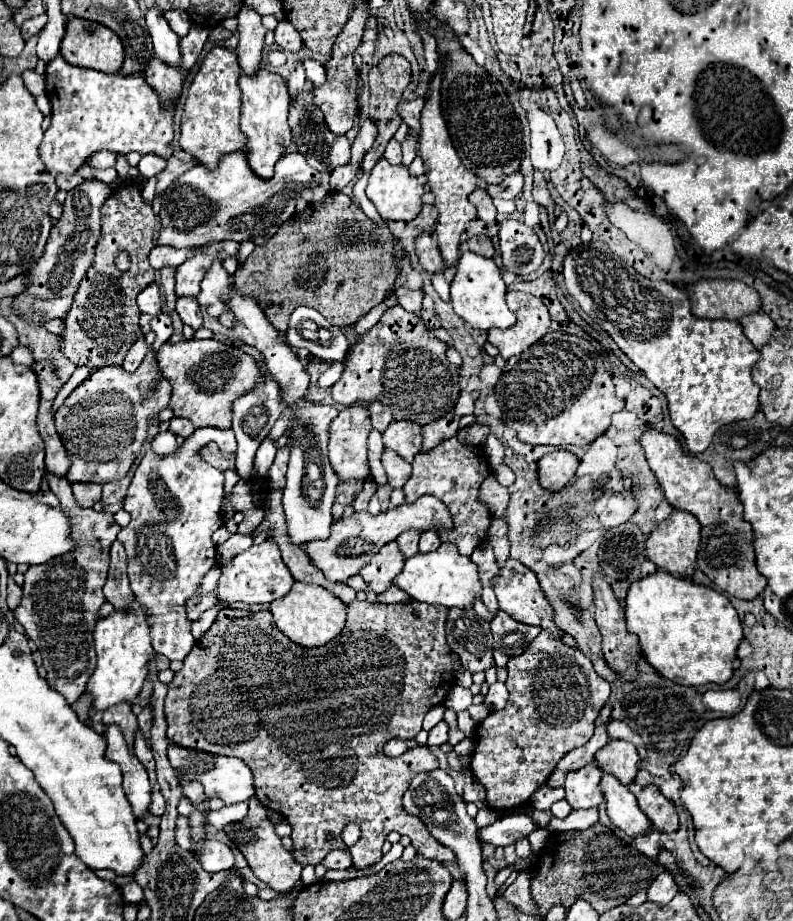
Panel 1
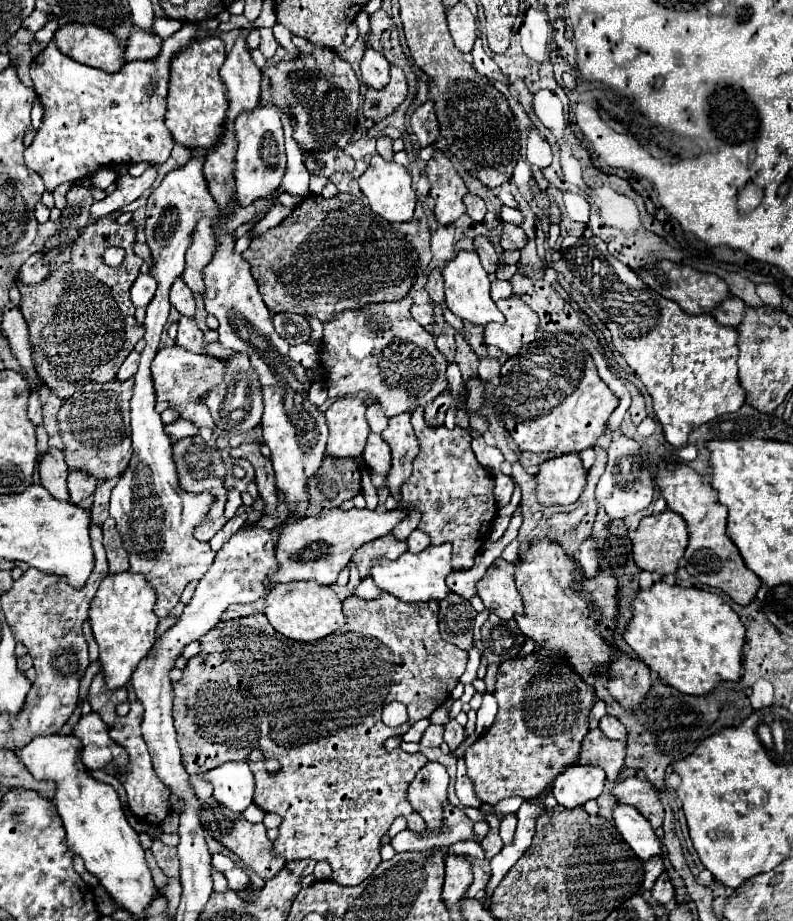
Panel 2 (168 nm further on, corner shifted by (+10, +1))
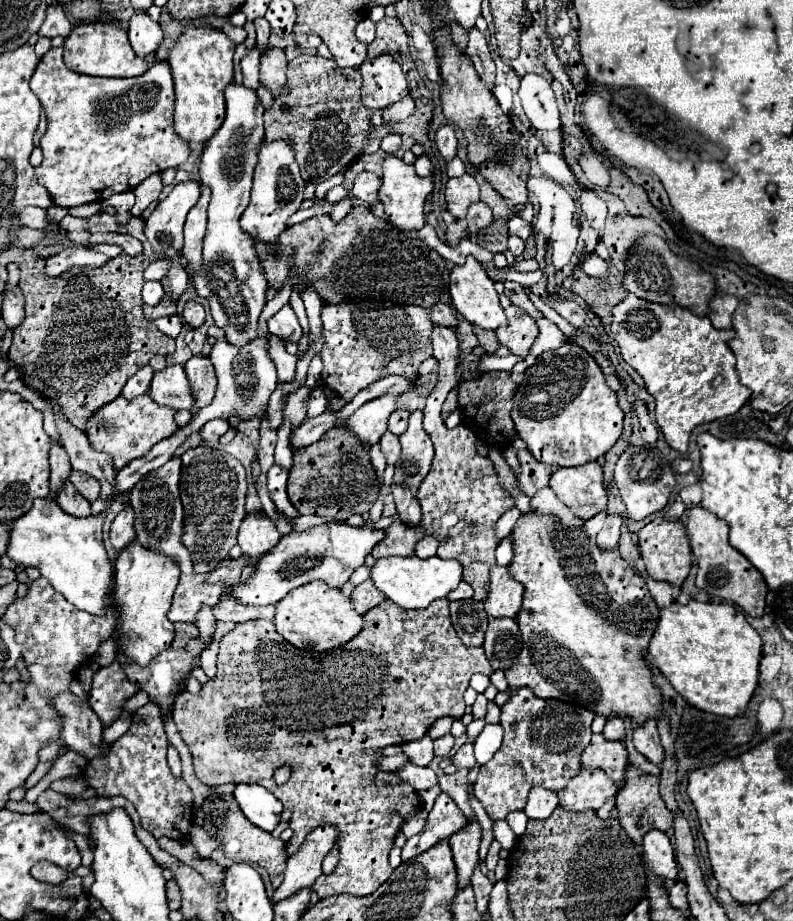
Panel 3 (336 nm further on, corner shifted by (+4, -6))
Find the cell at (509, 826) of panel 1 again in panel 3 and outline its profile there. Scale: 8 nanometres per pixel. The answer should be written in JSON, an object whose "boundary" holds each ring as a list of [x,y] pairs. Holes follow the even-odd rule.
{"boundary":[[[441,792],[439,798],[435,800],[433,810],[427,816],[427,824],[423,826],[423,830],[405,842],[401,858],[411,860],[411,858],[423,854],[437,842],[449,840],[449,836],[453,836],[453,832],[459,832],[461,828],[465,828],[465,824],[469,824],[469,822],[463,816],[463,812],[455,806],[455,802],[445,792]]]}

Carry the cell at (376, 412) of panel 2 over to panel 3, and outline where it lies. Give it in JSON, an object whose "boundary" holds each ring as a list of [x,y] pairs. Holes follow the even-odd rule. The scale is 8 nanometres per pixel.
{"boundary":[[[395,410],[387,420],[387,430],[395,432],[395,436],[403,434],[405,428],[407,428],[407,418],[409,418],[407,410]]]}

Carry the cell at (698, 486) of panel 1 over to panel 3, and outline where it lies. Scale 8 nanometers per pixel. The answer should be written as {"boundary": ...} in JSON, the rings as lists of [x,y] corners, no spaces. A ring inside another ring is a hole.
{"boundary":[[[693,504],[693,506],[689,506],[689,510],[685,514],[685,526],[687,526],[687,534],[691,538],[693,558],[699,560],[697,578],[695,578],[697,588],[705,590],[709,596],[717,596],[721,600],[735,602],[749,616],[761,616],[763,608],[765,608],[767,584],[765,584],[763,576],[757,572],[757,568],[753,568],[751,562],[729,544],[729,538],[727,538],[729,524],[725,520],[713,516],[713,512],[701,508],[701,504]]]}

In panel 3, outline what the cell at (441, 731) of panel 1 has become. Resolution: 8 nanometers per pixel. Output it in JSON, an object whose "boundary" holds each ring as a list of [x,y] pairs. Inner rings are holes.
{"boundary":[[[445,734],[435,740],[435,756],[447,756],[455,746],[455,738],[451,734]]]}

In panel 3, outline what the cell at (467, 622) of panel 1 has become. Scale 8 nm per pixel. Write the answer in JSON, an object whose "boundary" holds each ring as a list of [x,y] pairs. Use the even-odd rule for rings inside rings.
{"boundary":[[[457,600],[451,602],[451,622],[467,648],[483,646],[483,636],[489,624],[489,616],[479,600]]]}

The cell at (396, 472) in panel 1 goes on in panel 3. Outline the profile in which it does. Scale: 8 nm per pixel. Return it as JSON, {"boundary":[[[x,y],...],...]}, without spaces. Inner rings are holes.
{"boundary":[[[385,432],[379,440],[379,446],[381,446],[381,452],[387,460],[387,464],[395,464],[399,460],[399,452],[401,452],[401,446],[399,446],[399,438],[391,432]]]}

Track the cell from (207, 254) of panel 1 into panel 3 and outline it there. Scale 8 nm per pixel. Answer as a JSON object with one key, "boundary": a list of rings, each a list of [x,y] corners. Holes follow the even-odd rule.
{"boundary":[[[191,300],[191,302],[185,304],[182,318],[192,329],[199,328],[203,324],[203,320],[205,320],[205,310],[203,310],[203,306],[199,302],[193,302]]]}

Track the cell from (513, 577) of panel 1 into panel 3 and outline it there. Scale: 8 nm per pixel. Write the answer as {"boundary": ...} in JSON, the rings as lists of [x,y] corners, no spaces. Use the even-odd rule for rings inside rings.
{"boundary":[[[507,566],[491,568],[491,590],[485,600],[485,612],[491,618],[517,618],[523,600],[523,586],[511,578]]]}

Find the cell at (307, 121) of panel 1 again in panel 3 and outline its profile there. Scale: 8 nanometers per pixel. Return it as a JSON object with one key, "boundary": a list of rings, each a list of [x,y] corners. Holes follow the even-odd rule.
{"boundary":[[[361,172],[355,176],[353,182],[353,196],[367,202],[367,204],[375,204],[377,202],[377,190],[379,190],[381,180],[373,174],[373,172]]]}

